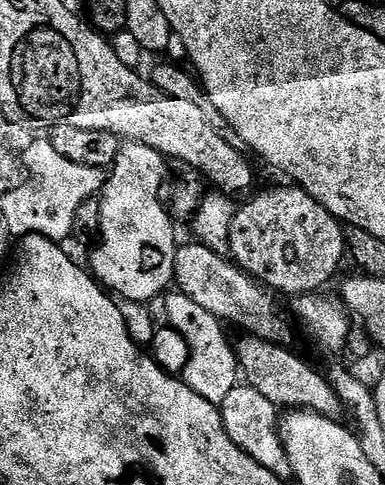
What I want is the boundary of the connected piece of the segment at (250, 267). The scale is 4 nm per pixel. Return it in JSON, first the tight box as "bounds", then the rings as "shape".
{"bounds":[234,188,346,296],"shape":[[[299,188],[291,189],[278,191],[261,214],[254,215],[241,230],[239,227],[234,238],[234,258],[244,273],[251,274],[257,282],[277,295],[312,296],[323,291],[320,289],[339,272],[344,254],[346,258],[346,230],[340,219],[332,215],[321,202],[314,200],[314,196]]]}

